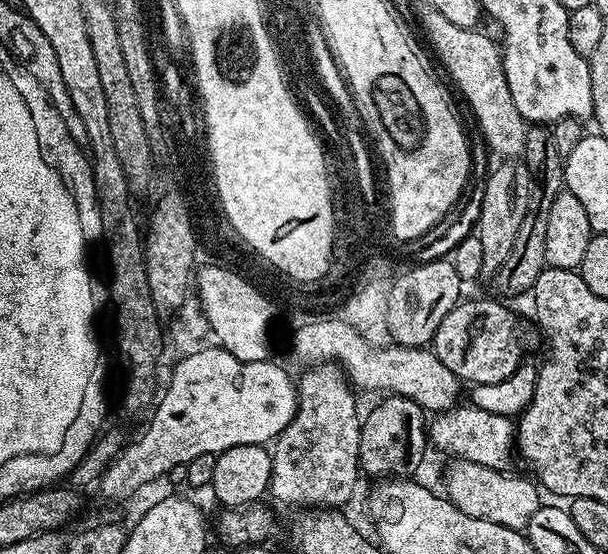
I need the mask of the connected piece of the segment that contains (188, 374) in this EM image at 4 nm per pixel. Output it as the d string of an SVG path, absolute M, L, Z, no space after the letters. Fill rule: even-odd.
M207 345L203 352L195 353L193 356L182 356L175 364L171 382L166 384L164 391L167 392L163 395L163 404L159 408L157 408L158 406L154 408L154 411L156 410L155 416L152 417L151 424L147 427L147 432L136 443L130 442L125 446L123 451L104 469L103 476L97 483L97 490L99 489L100 493L107 499L127 499L130 495L137 494L146 483L151 483L154 479L162 480L174 466L181 465L182 463L187 464L189 461L193 461L193 457L201 457L201 453L218 456L219 452L227 451L230 447L236 447L237 445L253 445L254 443L267 445L278 439L279 435L287 428L289 421L295 415L295 408L299 405L299 397L296 380L294 378L290 379L287 376L285 368L278 367L277 364L271 362L246 363L237 357L233 357L218 345Z

